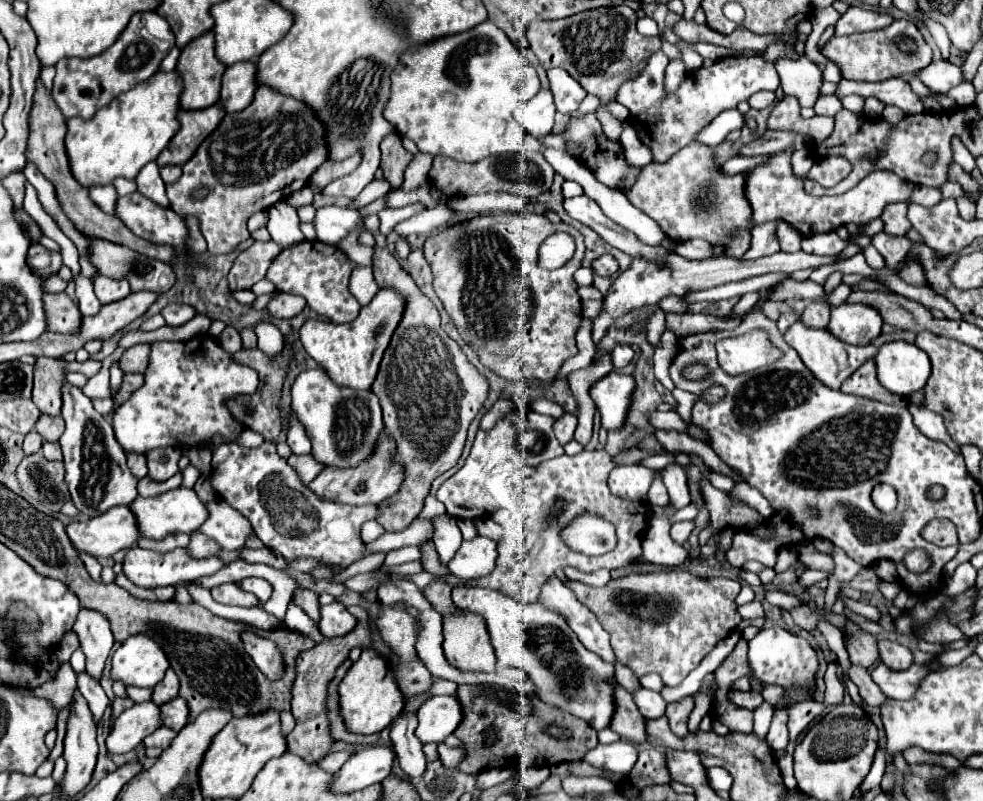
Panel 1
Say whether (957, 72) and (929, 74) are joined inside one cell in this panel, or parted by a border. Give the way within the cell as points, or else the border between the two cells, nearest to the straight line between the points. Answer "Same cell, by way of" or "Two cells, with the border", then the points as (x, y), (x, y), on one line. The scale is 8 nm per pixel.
Same cell, by way of (943, 76)

